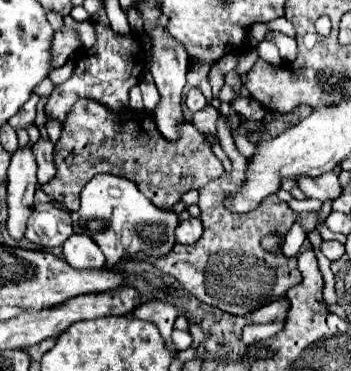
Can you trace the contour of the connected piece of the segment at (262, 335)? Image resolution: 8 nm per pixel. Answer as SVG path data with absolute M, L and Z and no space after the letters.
M248 323L248 325L242 329L242 339L240 339L240 343L246 347L246 345L250 345L250 343L254 343L254 341L268 339L268 337L276 335L282 327L284 327L284 323L266 323L266 325L250 325L250 323Z

